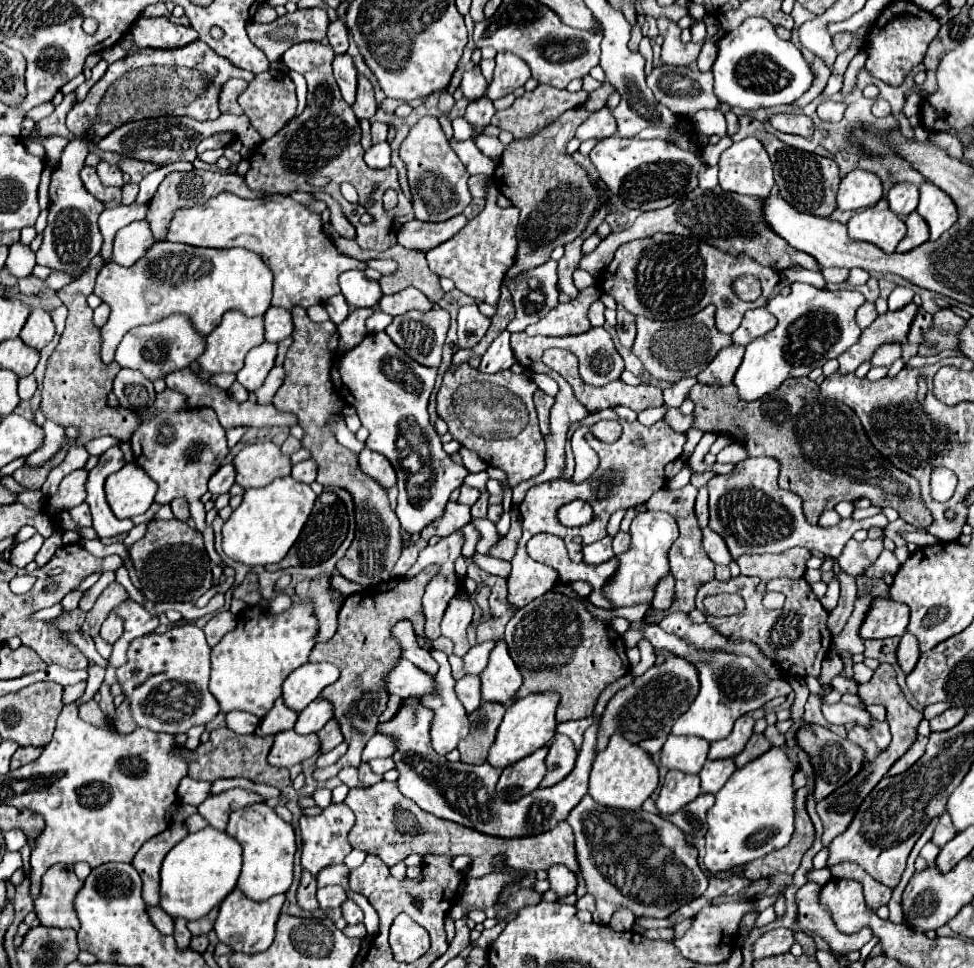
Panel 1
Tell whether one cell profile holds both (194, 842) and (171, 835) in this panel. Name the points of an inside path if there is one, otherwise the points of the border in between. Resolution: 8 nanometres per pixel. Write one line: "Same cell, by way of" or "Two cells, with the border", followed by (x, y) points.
Two cells, with the border (160, 908), (160, 872), (163, 861), (167, 853), (189, 833)

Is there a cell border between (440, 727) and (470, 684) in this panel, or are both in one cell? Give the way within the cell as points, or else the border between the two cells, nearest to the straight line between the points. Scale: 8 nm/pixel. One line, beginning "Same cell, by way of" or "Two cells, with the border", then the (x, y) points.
Two cells, with the border (456, 681), (455, 693), (459, 698), (460, 704), (463, 704), (463, 707), (465, 708), (465, 711), (468, 714)

